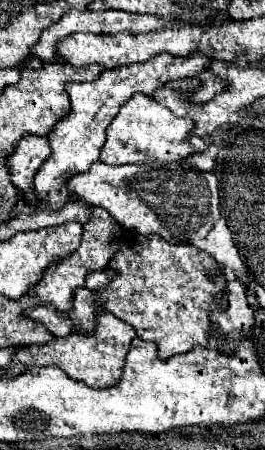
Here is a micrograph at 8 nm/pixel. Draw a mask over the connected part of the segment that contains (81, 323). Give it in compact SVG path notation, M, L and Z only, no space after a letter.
M135 235L133 239L129 239L127 243L121 245L121 249L111 259L109 267L117 269L113 283L109 283L103 293L91 293L85 287L81 287L75 293L75 307L73 307L71 315L59 315L53 307L35 307L35 309L27 311L27 315L37 321L41 319L41 323L45 323L47 329L55 337L65 337L73 329L93 331L95 329L95 305L101 303L115 317L129 323L137 331L137 337L143 337L145 341L155 343L159 349L159 359L167 359L171 355L191 351L195 345L207 347L207 341L211 339L211 331L213 331L213 321L209 319L209 315L211 315L211 311L225 311L225 307L227 307L227 297L223 295L223 293L227 293L227 281L215 259L211 259L205 251L201 251L193 245L173 245L173 243L167 243L165 239L161 239L159 235L145 235L145 237Z

